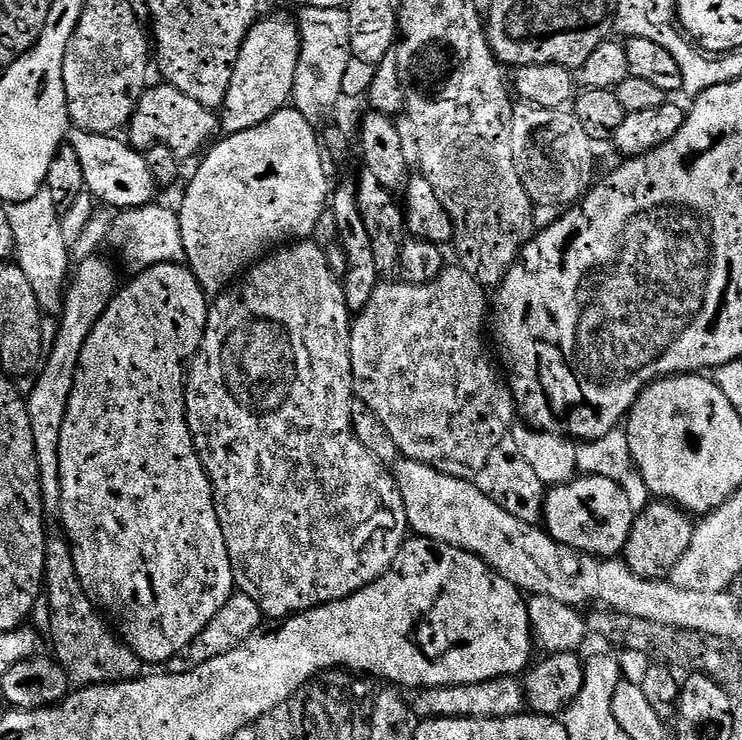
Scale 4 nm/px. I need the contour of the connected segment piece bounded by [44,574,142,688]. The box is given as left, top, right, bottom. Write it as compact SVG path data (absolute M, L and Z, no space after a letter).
M52 574L44 582L50 608L50 634L57 664L67 674L69 683L76 688L119 683L137 677L141 661L127 645L106 628L91 600L84 595L79 583L62 574Z

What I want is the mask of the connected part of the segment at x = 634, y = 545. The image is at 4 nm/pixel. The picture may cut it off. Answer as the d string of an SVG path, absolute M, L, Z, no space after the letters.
M652 502L641 509L632 521L632 529L622 553L629 570L642 579L662 580L671 577L674 566L690 546L694 520L683 508L671 502Z

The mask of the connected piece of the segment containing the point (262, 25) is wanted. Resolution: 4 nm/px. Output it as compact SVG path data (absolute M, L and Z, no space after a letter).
M268 14L257 19L242 42L224 106L218 116L225 133L250 130L289 103L299 60L300 33L292 20L283 20L278 15Z

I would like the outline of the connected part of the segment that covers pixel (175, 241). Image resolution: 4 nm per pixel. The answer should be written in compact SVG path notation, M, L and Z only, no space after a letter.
M159 202L140 208L125 208L115 213L107 229L107 243L120 255L120 260L129 268L129 273L143 272L155 264L170 264L184 255L180 234L180 219L175 211L163 208Z

